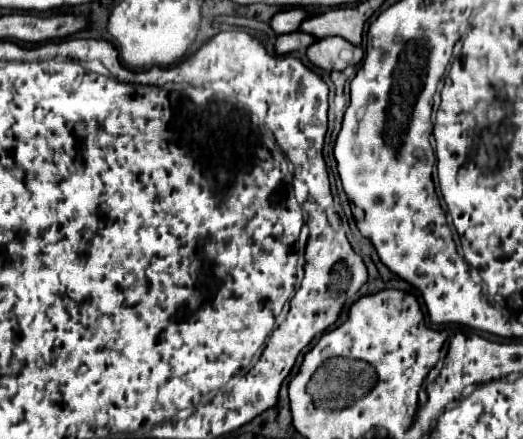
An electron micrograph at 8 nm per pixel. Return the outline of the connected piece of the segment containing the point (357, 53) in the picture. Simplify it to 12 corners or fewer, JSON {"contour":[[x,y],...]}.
{"contour":[[341,36],[315,40],[307,58],[321,70],[357,66],[363,50]]}

